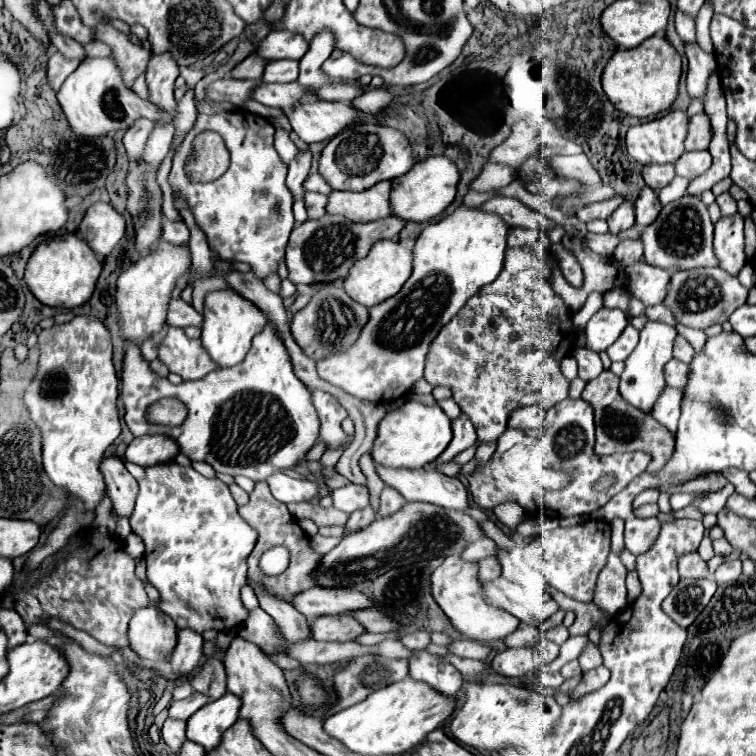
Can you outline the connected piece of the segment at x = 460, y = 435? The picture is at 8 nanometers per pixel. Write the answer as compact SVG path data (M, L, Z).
M460 416L458 420L454 420L454 422L452 422L452 432L454 432L452 442L450 442L448 448L432 462L432 468L440 466L440 464L452 462L454 456L458 456L460 452L464 452L466 448L470 448L470 446L476 444L476 430L474 430L472 422L468 420L468 416Z

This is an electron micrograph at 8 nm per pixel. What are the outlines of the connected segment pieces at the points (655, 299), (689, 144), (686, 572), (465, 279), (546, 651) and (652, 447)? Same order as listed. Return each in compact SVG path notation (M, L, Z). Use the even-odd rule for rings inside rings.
M638 260L626 268L626 276L632 294L636 294L636 298L640 298L646 306L650 306L664 300L672 274L664 268Z
M704 112L692 116L688 124L688 138L684 142L686 150L706 150L710 140L712 140L712 128L708 116Z
M688 552L682 554L678 560L678 572L682 578L708 578L708 566L706 562L698 556L698 552Z
M464 204L458 206L450 216L444 216L440 222L428 224L420 232L412 248L414 270L412 276L402 286L402 290L370 310L370 320L362 330L360 340L356 340L356 344L352 344L348 352L340 356L328 356L316 362L318 376L342 388L344 392L352 394L358 400L382 404L404 396L412 388L412 384L422 378L428 346L436 338L440 328L448 324L452 316L458 314L458 310L466 304L470 296L474 296L482 286L494 282L496 276L500 274L504 264L506 234L508 234L508 224L498 214L484 212L482 208L468 208Z
M540 640L540 642L534 646L534 650L538 652L536 656L540 658L542 664L550 664L550 662L558 656L558 646L552 644L552 642L548 642L548 640Z
M604 370L598 378L590 380L582 392L582 398L586 402L590 402L590 406L594 408L594 416L596 416L596 444L594 444L594 454L602 456L602 454L616 454L616 452L634 452L634 450L642 450L642 452L650 452L652 456L652 464L648 468L648 472L660 472L666 462L670 460L670 456L674 454L674 434L664 428L660 422L654 420L654 416L642 412L640 408L630 406L618 392L618 384L620 378L614 376L610 370Z

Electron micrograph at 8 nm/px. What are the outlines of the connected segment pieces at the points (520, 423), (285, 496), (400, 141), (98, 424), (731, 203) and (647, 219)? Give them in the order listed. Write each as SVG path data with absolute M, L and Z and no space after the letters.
M524 406L510 414L508 428L532 430L532 428L540 428L542 422L544 422L544 410L540 406Z
M274 474L268 480L268 486L272 490L272 496L284 504L290 502L308 502L314 500L320 492L320 484L318 482L310 482L306 478L290 478L288 474Z
M352 124L346 130L342 130L338 136L334 136L326 148L322 150L322 158L320 158L320 174L322 178L332 186L332 190L368 190L374 184L382 182L382 180L394 180L396 176L402 176L404 172L408 172L408 168L412 168L414 160L412 160L412 148L408 148L408 140L404 140L404 136L400 136L400 132L396 132L394 128L388 126L378 126L378 124Z
M76 316L66 324L56 324L48 330L42 330L38 336L40 348L40 366L34 376L34 382L24 394L24 404L30 410L32 420L42 430L42 456L44 470L48 478L66 488L70 500L80 498L88 510L94 510L104 494L104 478L98 470L106 450L120 436L120 418L118 418L118 378L112 364L112 340L110 332L100 318L94 316Z
M724 192L724 194L720 194L720 196L716 198L716 202L718 202L718 206L720 206L722 214L730 216L732 212L736 212L736 200L730 196L730 192Z
M646 186L640 192L640 196L638 196L636 204L634 204L635 223L638 228L641 230L654 222L656 216L660 214L660 210L662 210L662 206L660 206L658 196L654 194L654 190L650 186Z

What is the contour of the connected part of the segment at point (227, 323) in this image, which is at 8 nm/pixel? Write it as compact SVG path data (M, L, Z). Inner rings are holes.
M224 288L224 290L214 290L208 292L204 298L204 324L202 324L202 344L208 350L210 358L220 366L220 368L230 368L236 366L244 356L248 354L252 338L264 330L268 324L268 318L264 312L254 306L250 300L242 298L236 290Z

